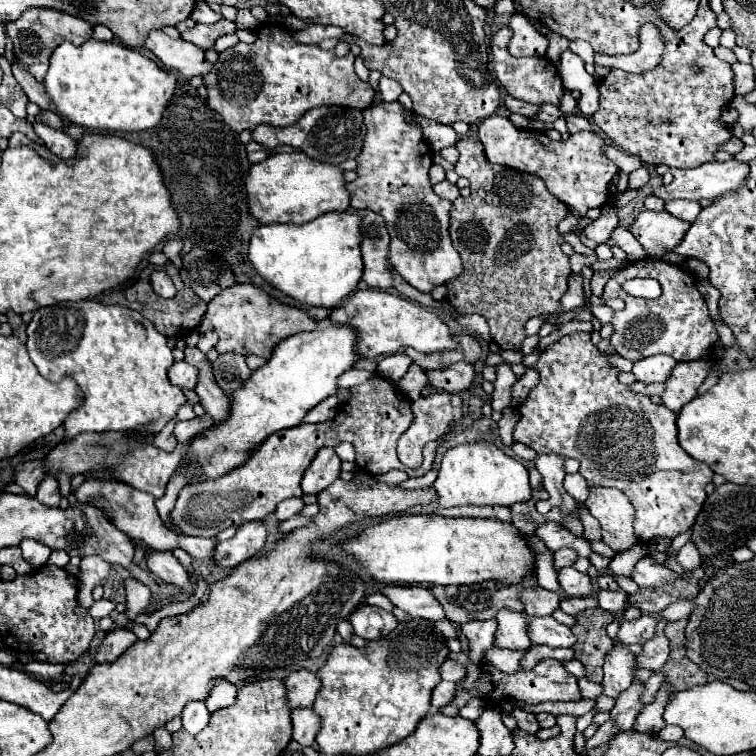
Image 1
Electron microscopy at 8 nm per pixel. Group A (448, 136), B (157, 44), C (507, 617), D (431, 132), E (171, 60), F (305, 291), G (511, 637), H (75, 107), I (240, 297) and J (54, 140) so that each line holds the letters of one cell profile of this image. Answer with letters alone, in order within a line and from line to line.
A D
B E
C G
F
H
I
J

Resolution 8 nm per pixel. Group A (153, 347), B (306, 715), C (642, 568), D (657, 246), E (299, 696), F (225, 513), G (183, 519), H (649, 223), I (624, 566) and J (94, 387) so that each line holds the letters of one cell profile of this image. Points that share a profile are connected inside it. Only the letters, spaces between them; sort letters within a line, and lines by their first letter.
A J
B
C
D H
E
F G
I

